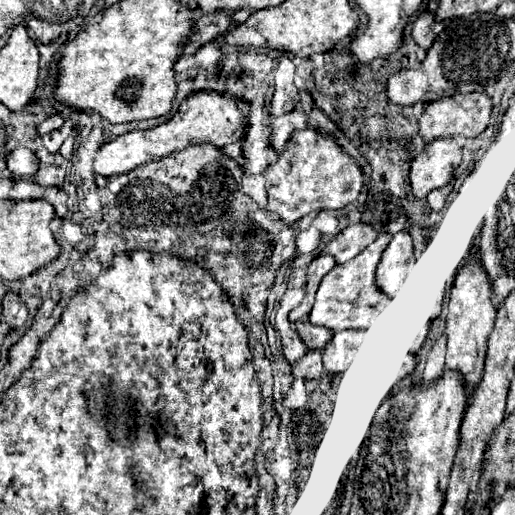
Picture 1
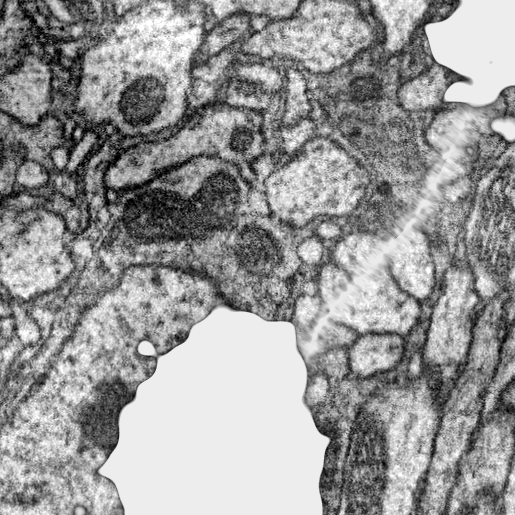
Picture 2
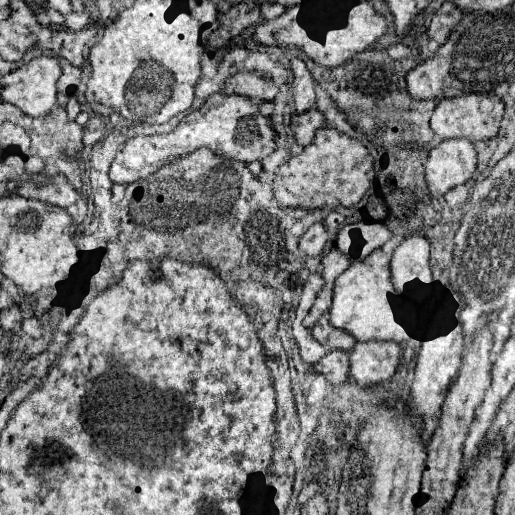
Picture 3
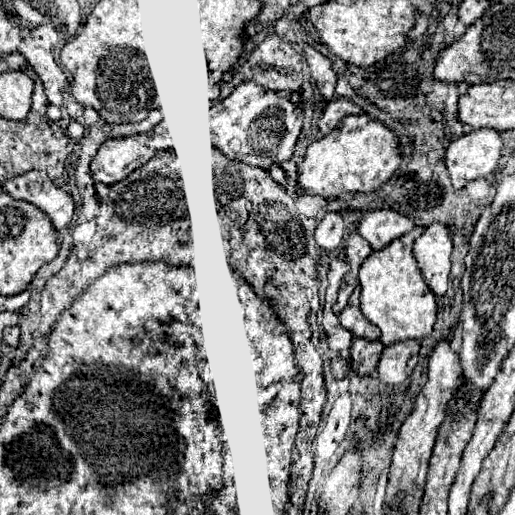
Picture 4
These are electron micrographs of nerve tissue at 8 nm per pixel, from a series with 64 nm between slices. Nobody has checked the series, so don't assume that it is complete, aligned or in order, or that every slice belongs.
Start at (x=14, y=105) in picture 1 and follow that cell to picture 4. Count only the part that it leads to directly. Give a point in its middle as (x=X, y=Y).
(x=11, y=96)

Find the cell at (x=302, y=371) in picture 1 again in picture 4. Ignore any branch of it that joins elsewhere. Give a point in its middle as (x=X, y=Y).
(x=366, y=356)

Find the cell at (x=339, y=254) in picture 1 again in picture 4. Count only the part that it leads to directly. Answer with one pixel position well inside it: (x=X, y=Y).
(x=379, y=227)

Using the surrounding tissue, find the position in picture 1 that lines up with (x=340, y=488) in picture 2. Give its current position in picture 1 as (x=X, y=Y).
(x=349, y=503)

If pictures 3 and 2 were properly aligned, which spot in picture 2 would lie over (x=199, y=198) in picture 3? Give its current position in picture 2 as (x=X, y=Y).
(x=195, y=205)

